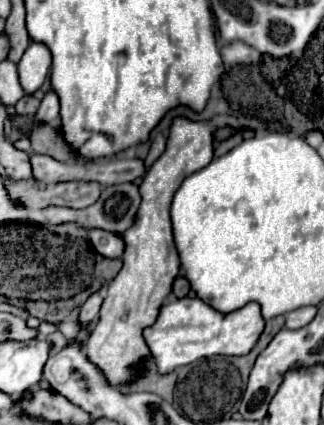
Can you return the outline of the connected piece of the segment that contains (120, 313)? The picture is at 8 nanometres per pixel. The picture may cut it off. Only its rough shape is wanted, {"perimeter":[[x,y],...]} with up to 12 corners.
{"perimeter":[[174,120],[140,184],[124,266],[104,290],[86,356],[114,386],[144,376],[142,332],[180,258],[170,202],[212,162],[210,124]]}

